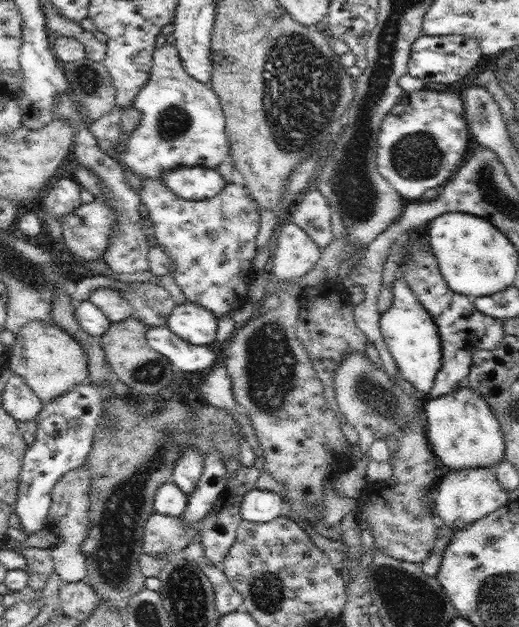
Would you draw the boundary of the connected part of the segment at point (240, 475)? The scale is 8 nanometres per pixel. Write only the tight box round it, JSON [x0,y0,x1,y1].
[197,466,260,565]

